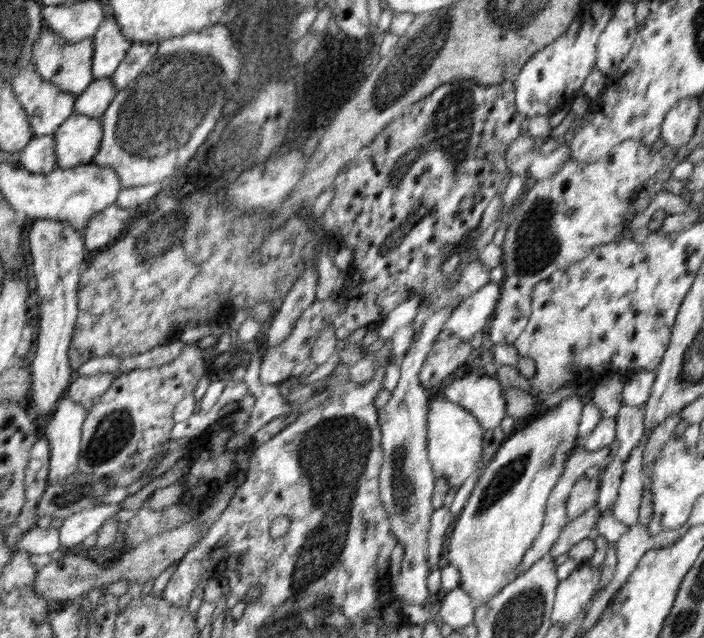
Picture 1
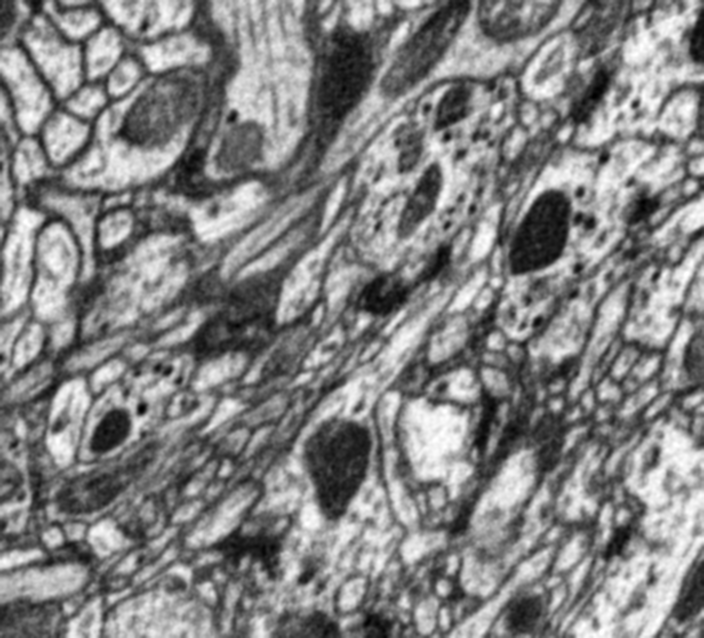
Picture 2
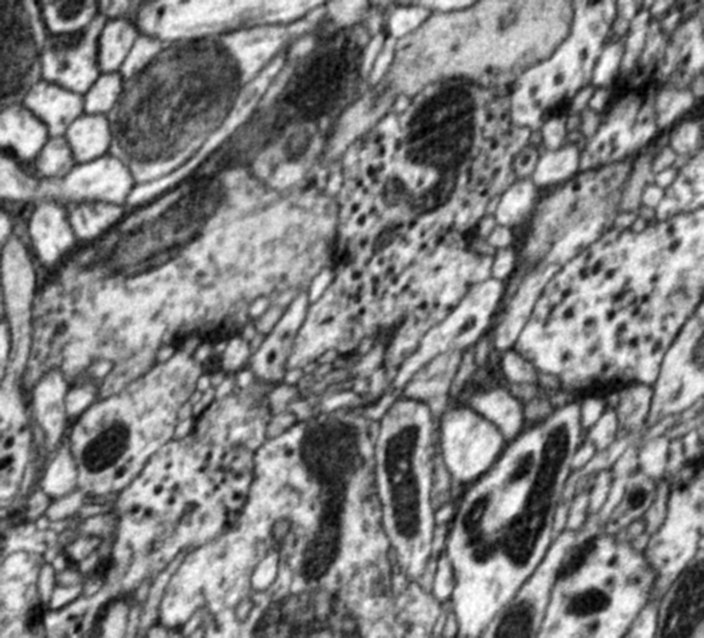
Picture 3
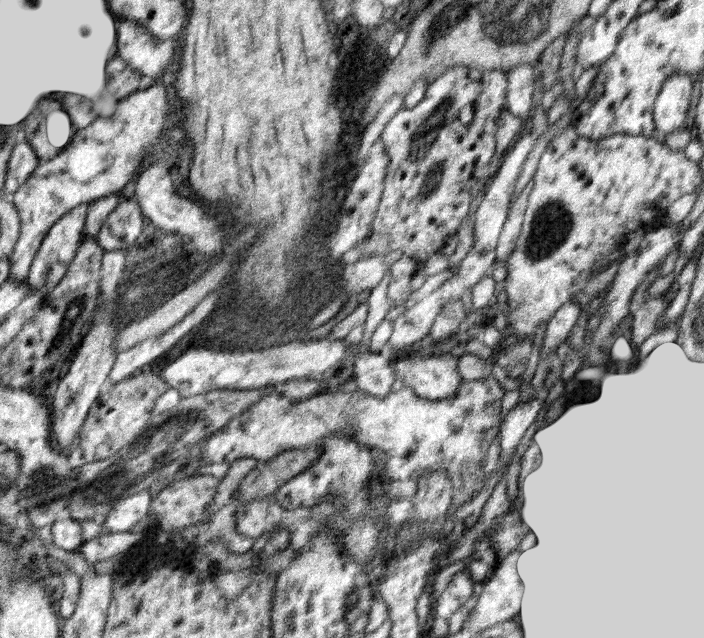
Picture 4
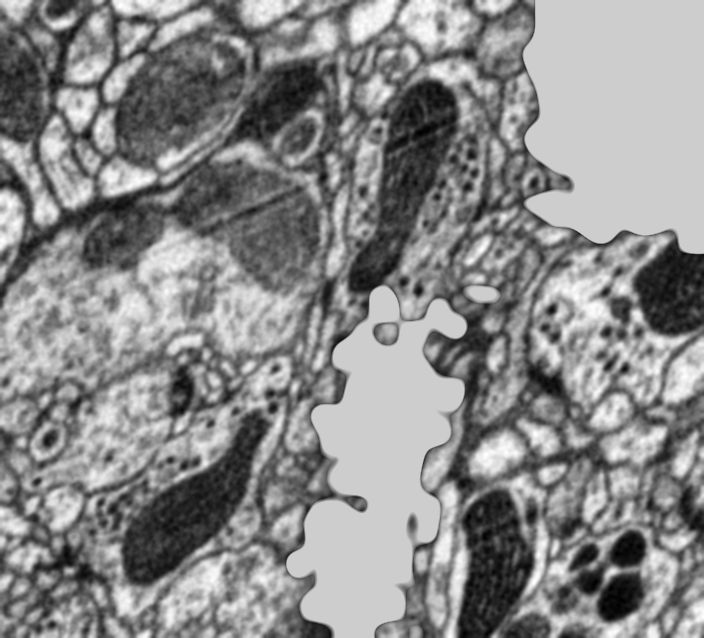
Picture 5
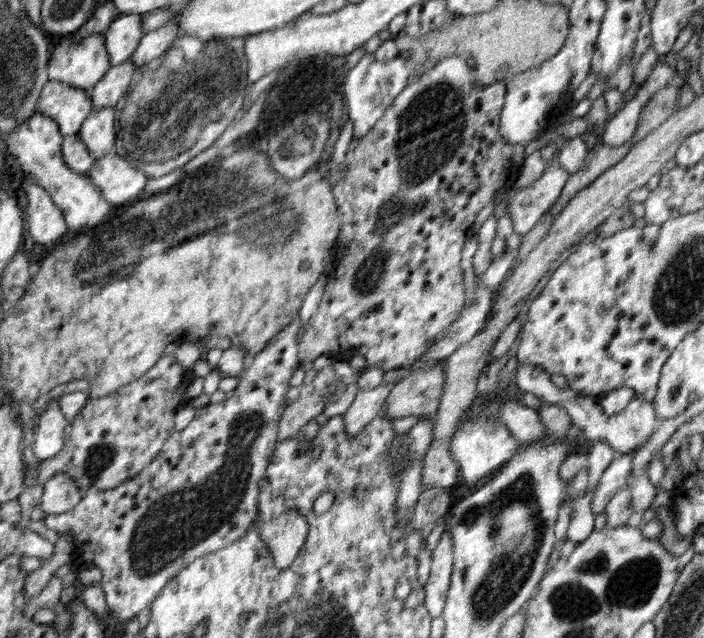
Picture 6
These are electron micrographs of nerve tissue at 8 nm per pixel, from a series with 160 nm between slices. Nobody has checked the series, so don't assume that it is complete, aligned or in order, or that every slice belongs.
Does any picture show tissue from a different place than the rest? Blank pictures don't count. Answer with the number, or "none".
none

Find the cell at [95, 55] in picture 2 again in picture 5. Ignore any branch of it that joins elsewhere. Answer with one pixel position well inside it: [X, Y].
[133, 36]

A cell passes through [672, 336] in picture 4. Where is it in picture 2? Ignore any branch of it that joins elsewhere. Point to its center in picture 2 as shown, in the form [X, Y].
[650, 364]

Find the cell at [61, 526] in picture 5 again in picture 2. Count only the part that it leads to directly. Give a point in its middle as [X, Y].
[72, 399]

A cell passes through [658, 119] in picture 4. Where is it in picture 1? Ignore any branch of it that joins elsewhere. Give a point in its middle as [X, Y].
[678, 129]

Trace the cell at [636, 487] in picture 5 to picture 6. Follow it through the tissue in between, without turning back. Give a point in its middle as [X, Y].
[615, 478]

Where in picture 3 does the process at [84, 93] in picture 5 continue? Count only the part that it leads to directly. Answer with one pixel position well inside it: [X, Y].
[59, 108]

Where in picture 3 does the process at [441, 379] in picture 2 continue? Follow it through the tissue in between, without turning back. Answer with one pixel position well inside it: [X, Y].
[500, 406]

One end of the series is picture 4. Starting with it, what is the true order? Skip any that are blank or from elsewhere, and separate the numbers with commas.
4, 2, 1, 3, 6, 5

